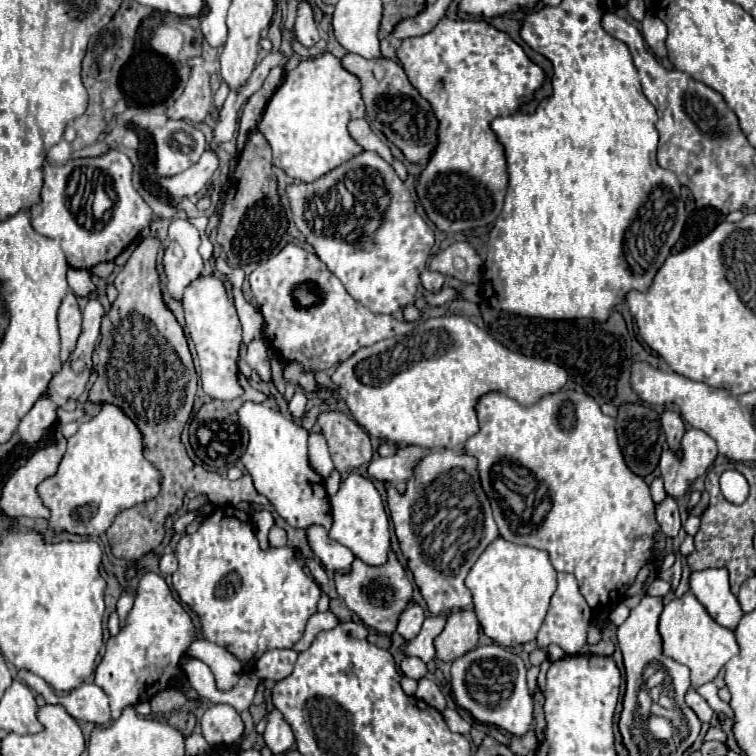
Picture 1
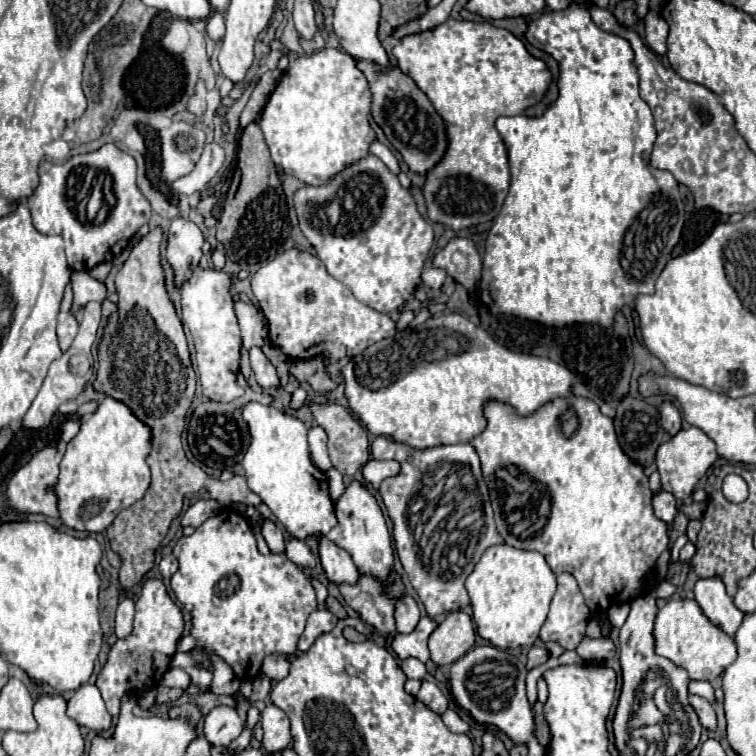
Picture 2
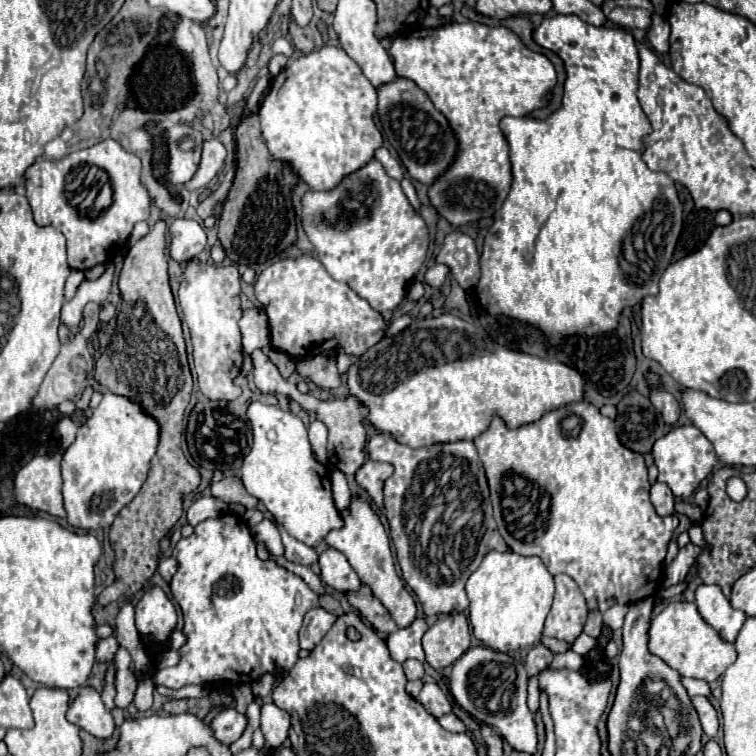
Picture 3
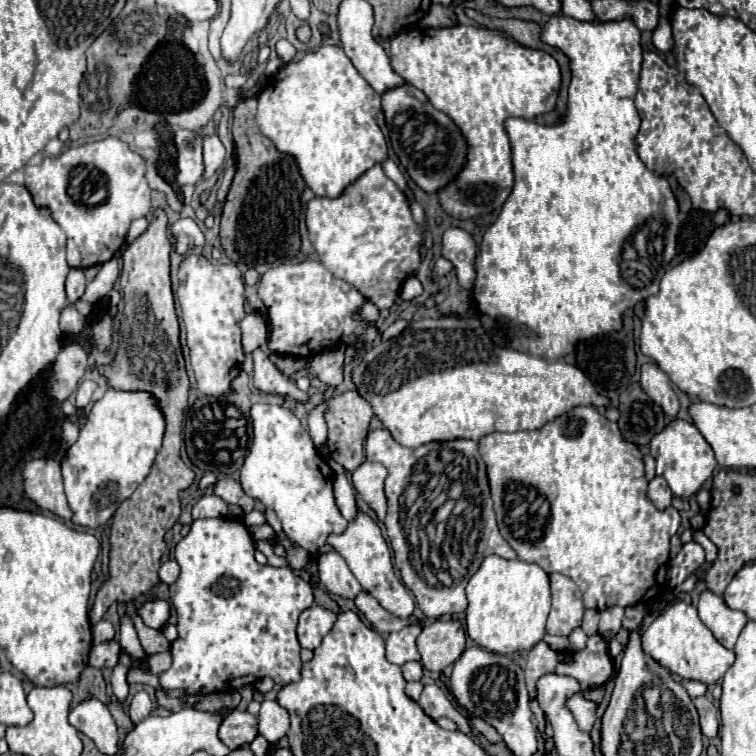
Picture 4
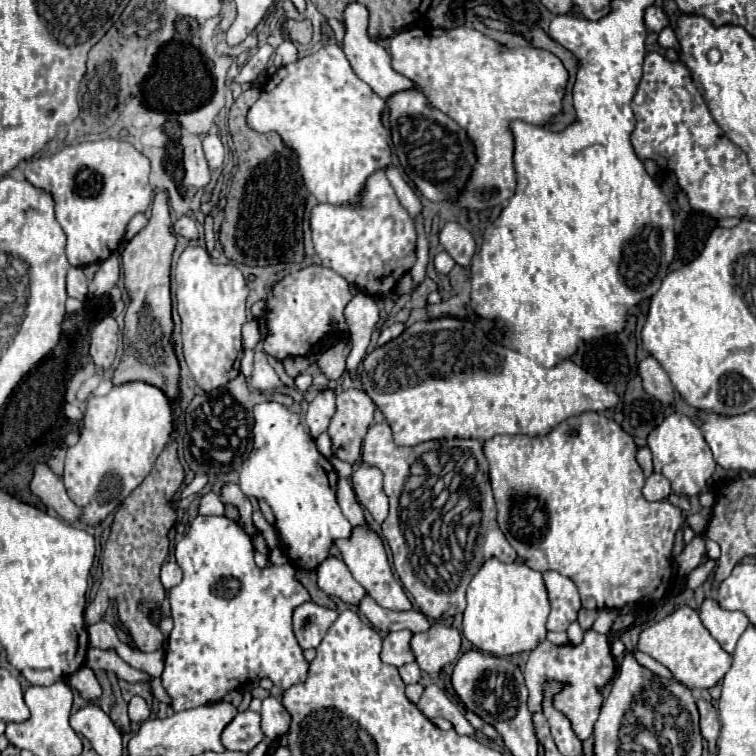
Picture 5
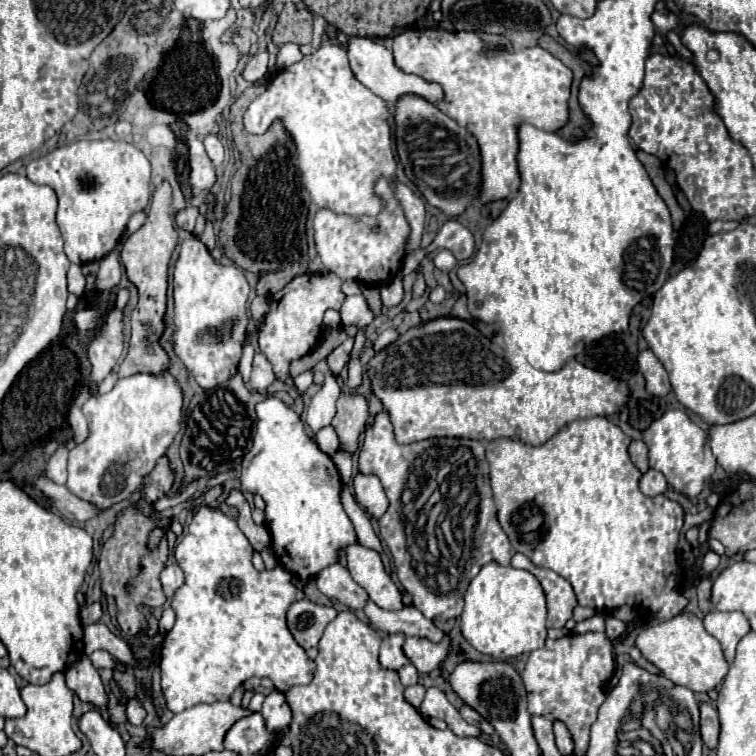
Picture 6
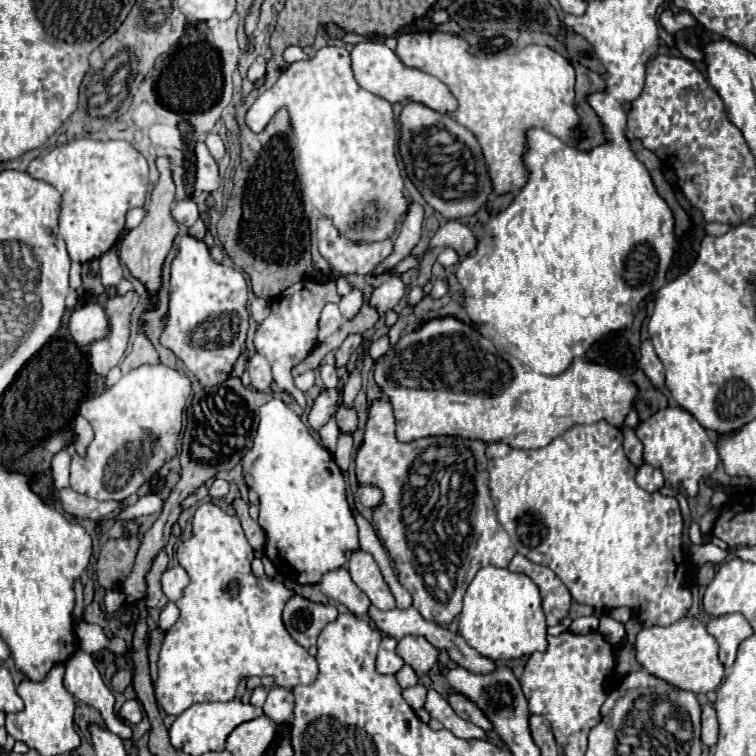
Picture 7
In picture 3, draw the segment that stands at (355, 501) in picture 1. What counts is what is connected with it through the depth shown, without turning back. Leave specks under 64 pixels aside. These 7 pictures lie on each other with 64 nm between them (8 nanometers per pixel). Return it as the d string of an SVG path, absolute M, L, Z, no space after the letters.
M354 496L352 504L350 504L350 514L344 516L344 528L332 530L326 536L326 544L340 550L348 558L348 562L354 568L354 572L358 574L360 582L372 590L372 594L384 604L384 608L388 608L388 612L392 614L392 618L396 620L396 624L400 628L406 628L416 618L414 598L408 594L400 576L396 574L388 536L384 532L382 522L376 516L376 512L370 508L370 504L366 504Z

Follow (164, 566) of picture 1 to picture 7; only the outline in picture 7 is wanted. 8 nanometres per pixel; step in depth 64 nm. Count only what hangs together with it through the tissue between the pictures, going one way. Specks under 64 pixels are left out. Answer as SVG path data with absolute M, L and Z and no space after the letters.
M174 564L172 568L168 568L164 572L162 590L168 596L168 600L172 600L172 602L180 600L186 586L188 586L188 572L184 572L184 568L180 568L178 564Z

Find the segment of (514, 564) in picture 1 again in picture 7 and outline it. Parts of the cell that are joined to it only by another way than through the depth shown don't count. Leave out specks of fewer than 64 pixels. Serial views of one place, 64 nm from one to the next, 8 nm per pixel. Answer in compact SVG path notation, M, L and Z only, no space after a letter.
M480 568L464 594L464 608L458 616L458 632L472 648L494 662L544 652L544 648L548 648L548 640L538 586L528 576L514 574L506 568Z

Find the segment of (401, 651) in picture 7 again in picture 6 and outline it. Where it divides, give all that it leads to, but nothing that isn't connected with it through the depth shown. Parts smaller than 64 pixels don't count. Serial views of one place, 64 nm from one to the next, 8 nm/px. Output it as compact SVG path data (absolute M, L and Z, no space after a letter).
M418 636L406 638L406 642L404 642L404 654L416 666L416 670L420 670L420 674L428 674L434 668L438 668L448 652L450 652L448 636L440 644L434 644L430 640L418 638Z

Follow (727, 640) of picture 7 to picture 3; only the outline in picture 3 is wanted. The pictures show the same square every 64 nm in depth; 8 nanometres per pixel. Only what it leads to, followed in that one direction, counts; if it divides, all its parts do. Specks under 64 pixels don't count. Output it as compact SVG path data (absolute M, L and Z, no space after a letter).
M708 584L698 586L696 606L700 616L720 634L722 640L726 642L736 640L746 620L746 614L742 610L734 610L718 586L708 586Z

